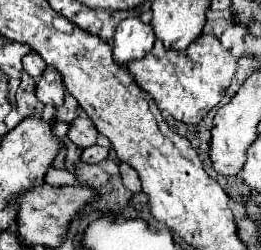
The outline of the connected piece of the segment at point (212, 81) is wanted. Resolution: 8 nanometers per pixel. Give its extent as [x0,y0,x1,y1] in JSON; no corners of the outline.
[125,35,237,125]

